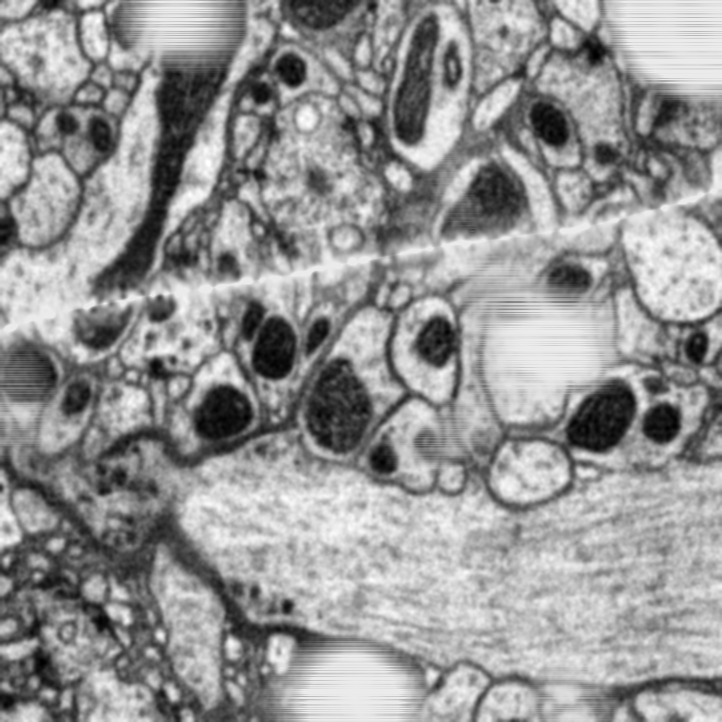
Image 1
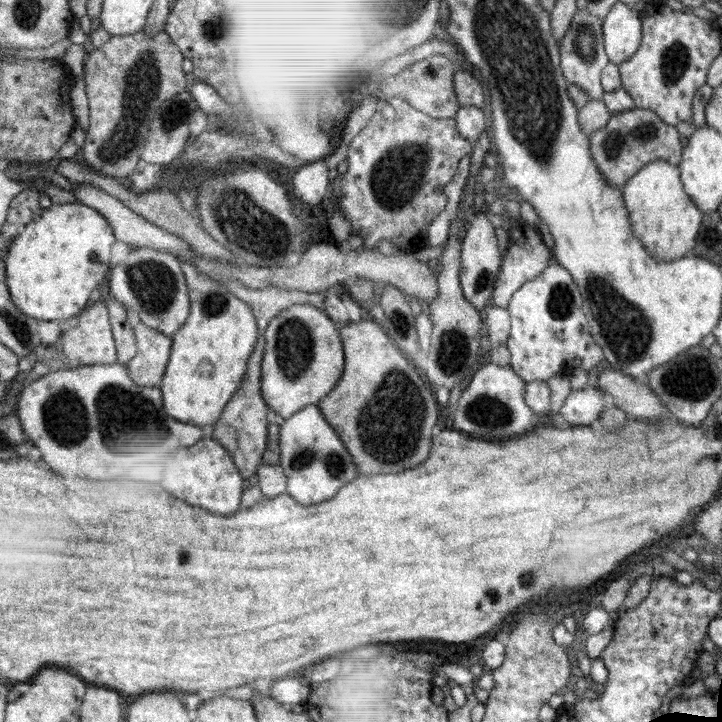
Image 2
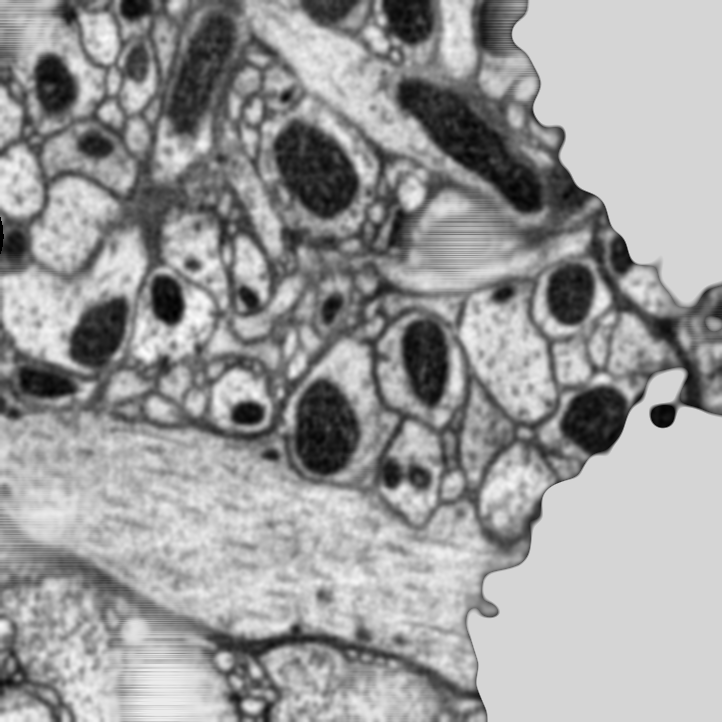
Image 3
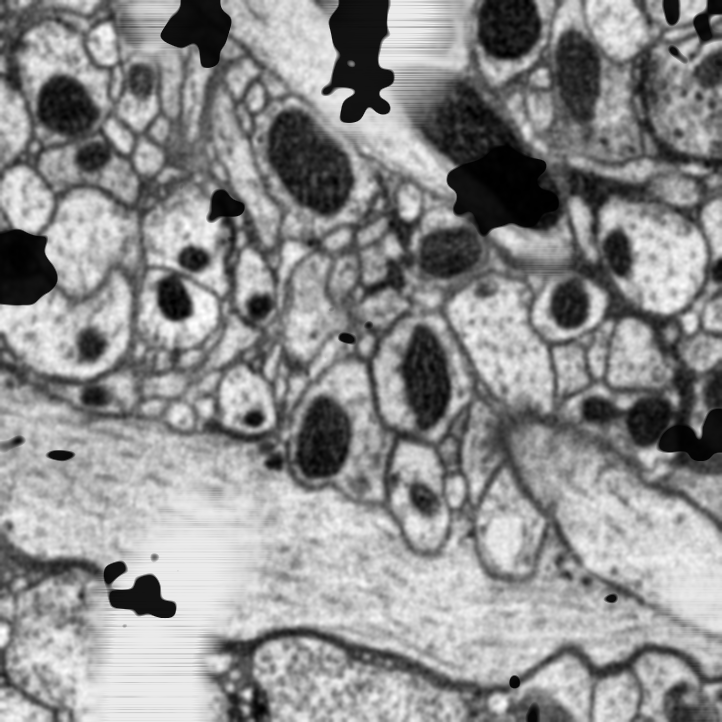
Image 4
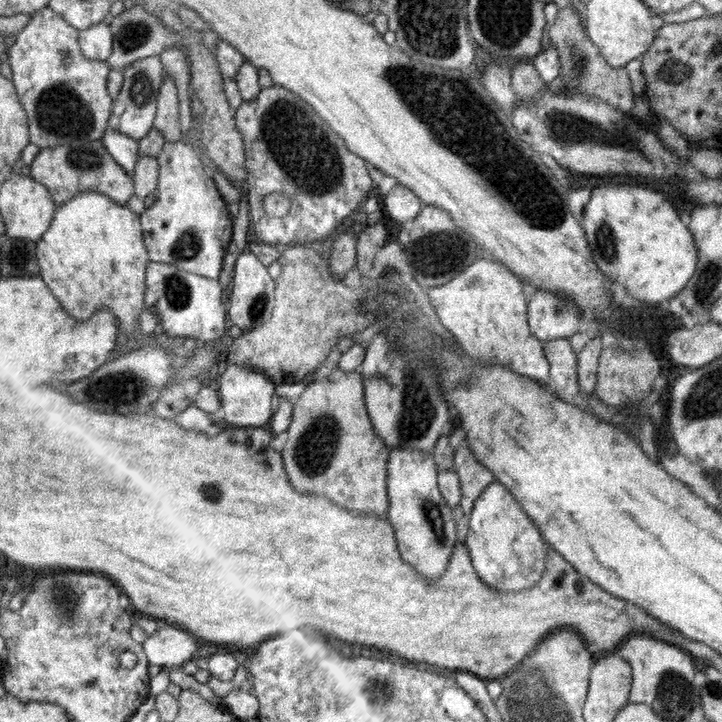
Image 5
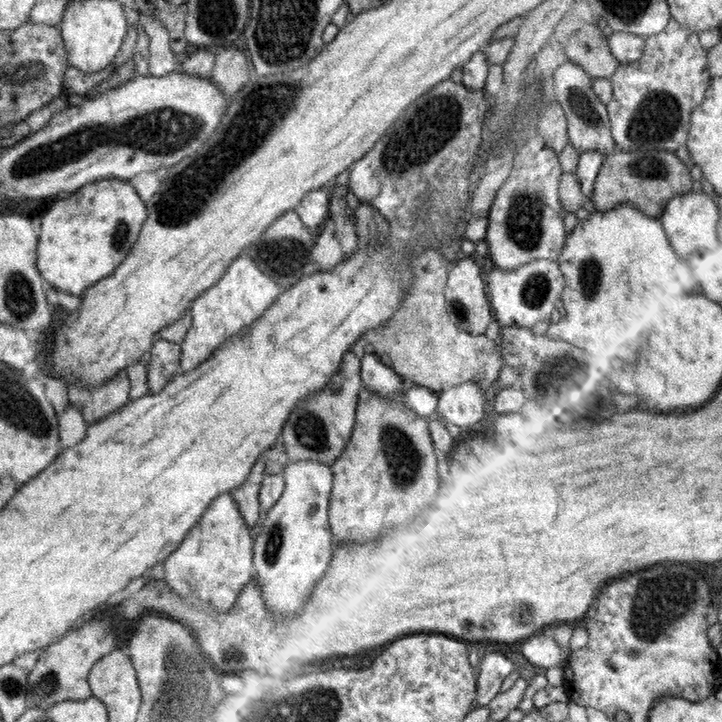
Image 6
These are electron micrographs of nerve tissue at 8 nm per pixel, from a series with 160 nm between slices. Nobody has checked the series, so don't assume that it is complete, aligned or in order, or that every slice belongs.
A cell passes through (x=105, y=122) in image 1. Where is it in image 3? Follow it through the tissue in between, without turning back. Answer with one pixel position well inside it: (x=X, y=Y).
(x=89, y=148)

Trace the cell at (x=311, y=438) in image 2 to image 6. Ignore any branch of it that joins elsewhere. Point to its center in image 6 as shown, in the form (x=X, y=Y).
(x=291, y=553)

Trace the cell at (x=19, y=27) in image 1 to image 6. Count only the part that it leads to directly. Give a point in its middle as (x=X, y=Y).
(x=651, y=101)

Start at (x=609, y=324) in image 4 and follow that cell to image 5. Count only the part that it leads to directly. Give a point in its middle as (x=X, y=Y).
(x=588, y=358)

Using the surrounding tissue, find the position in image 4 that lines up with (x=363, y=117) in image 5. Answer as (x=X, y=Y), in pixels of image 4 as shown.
(x=370, y=123)

